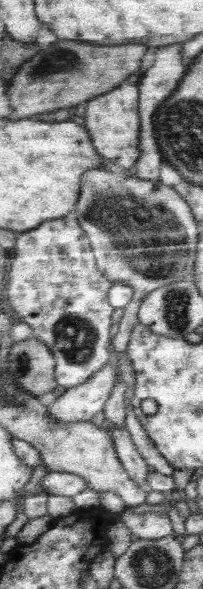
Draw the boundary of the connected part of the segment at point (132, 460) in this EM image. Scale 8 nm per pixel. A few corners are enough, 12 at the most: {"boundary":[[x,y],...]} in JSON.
{"boundary":[[108,426],[118,458],[144,488],[148,463],[127,428]]}

